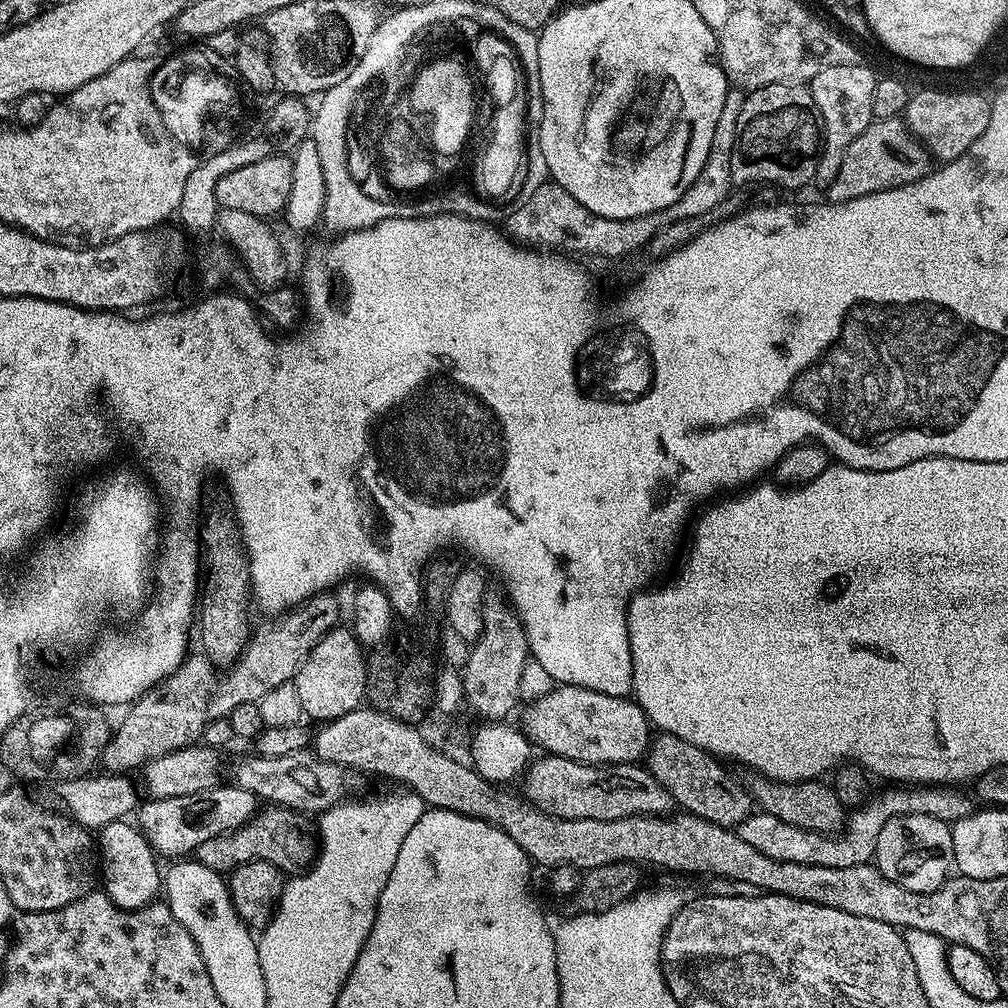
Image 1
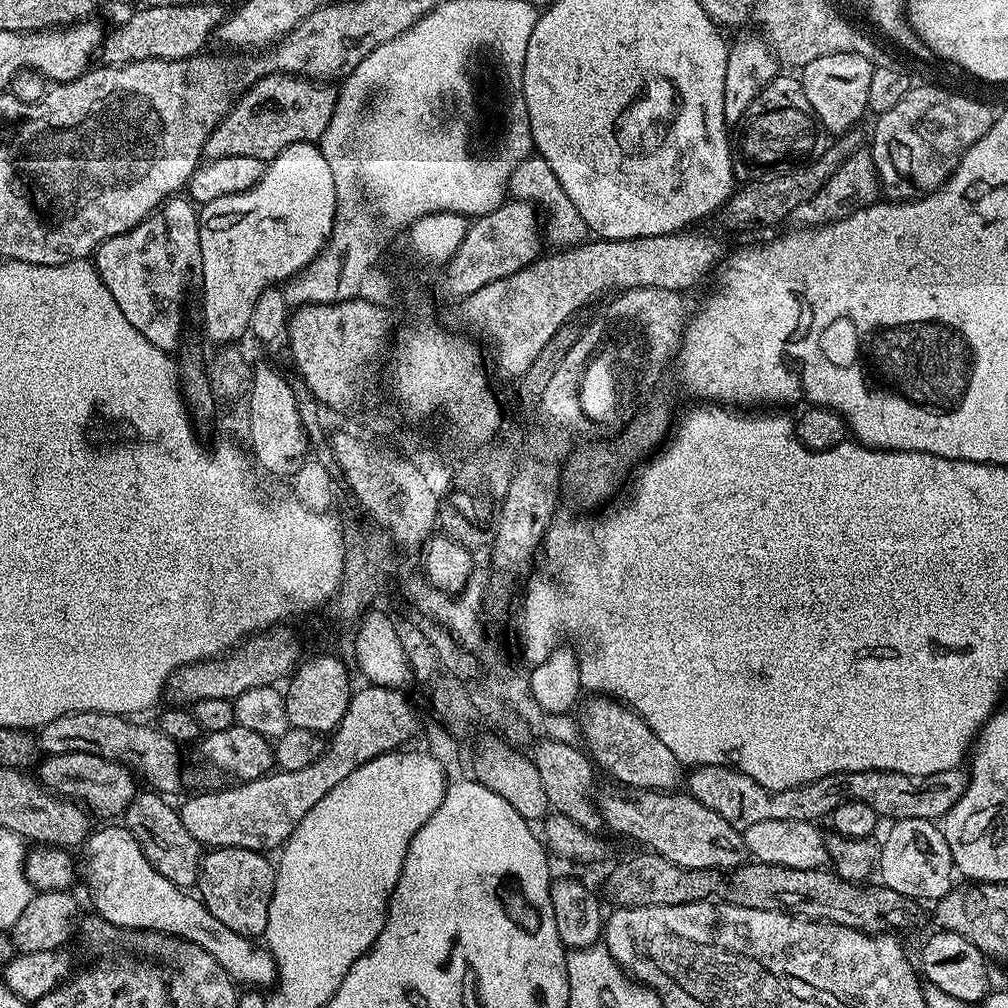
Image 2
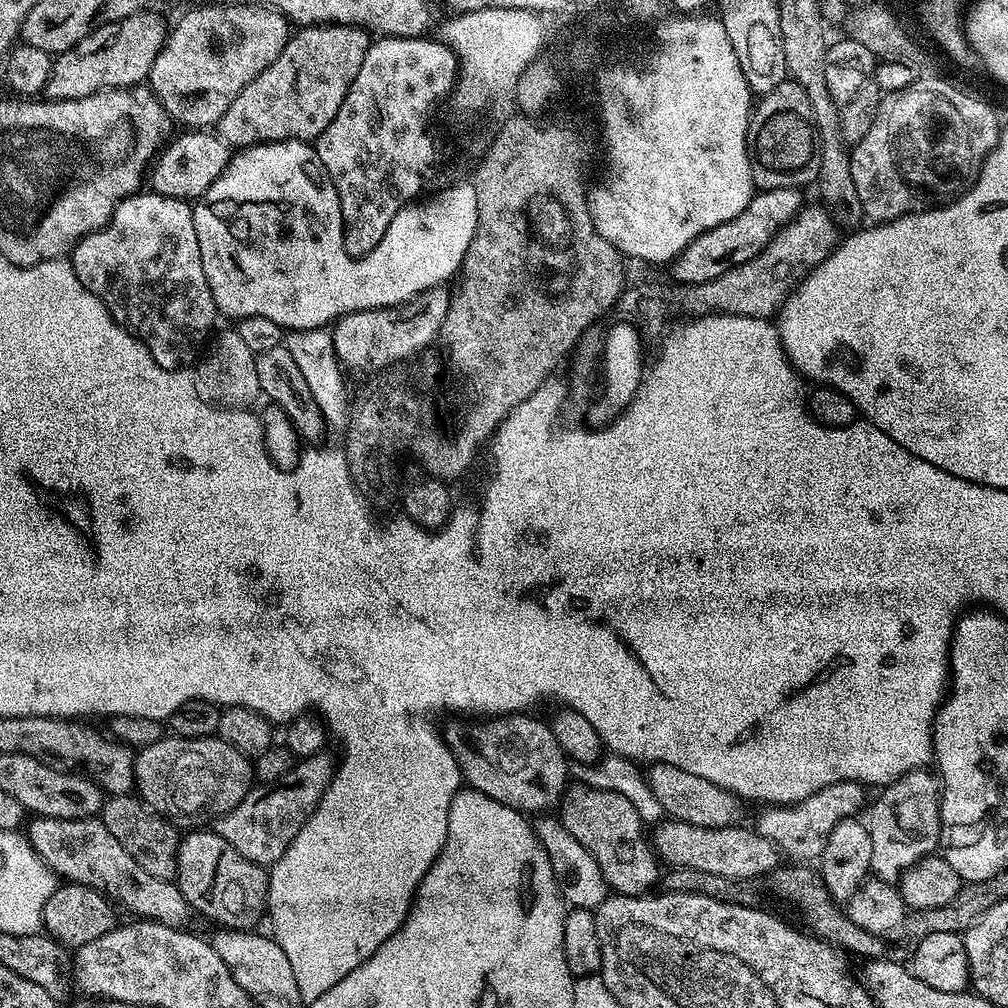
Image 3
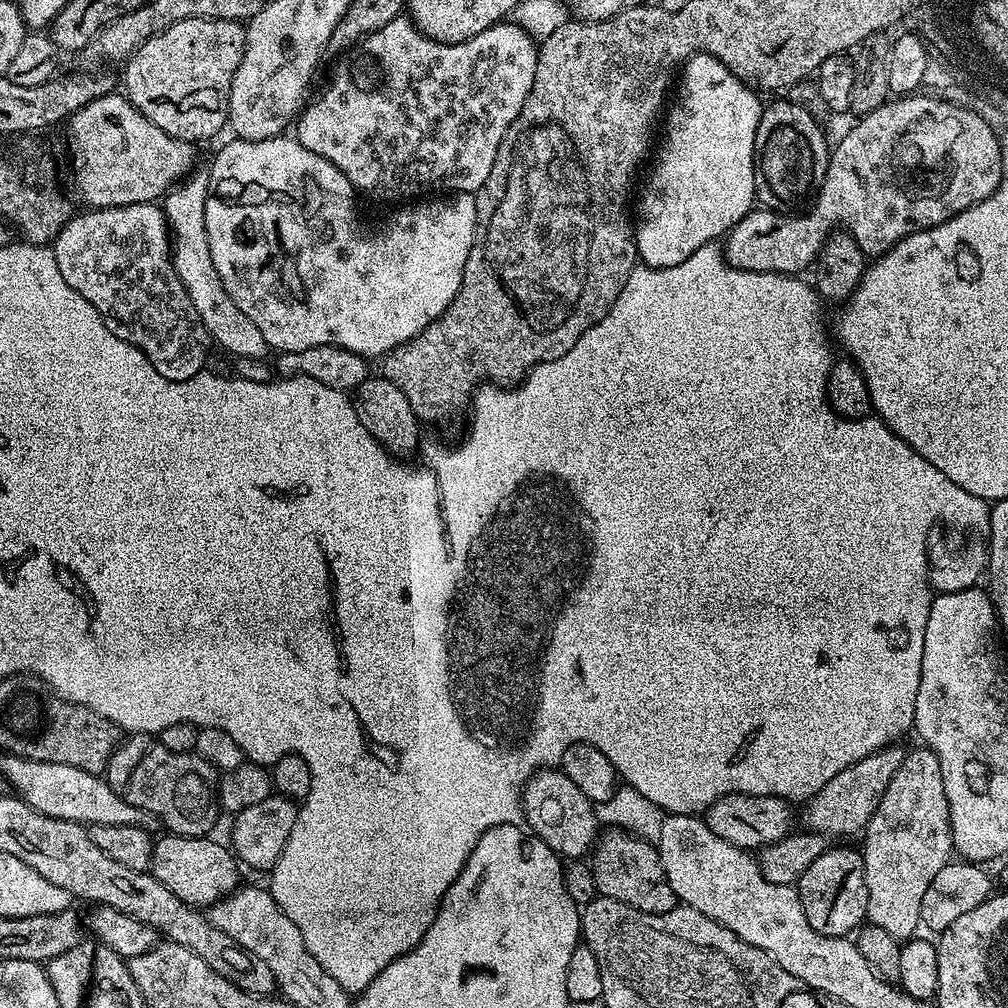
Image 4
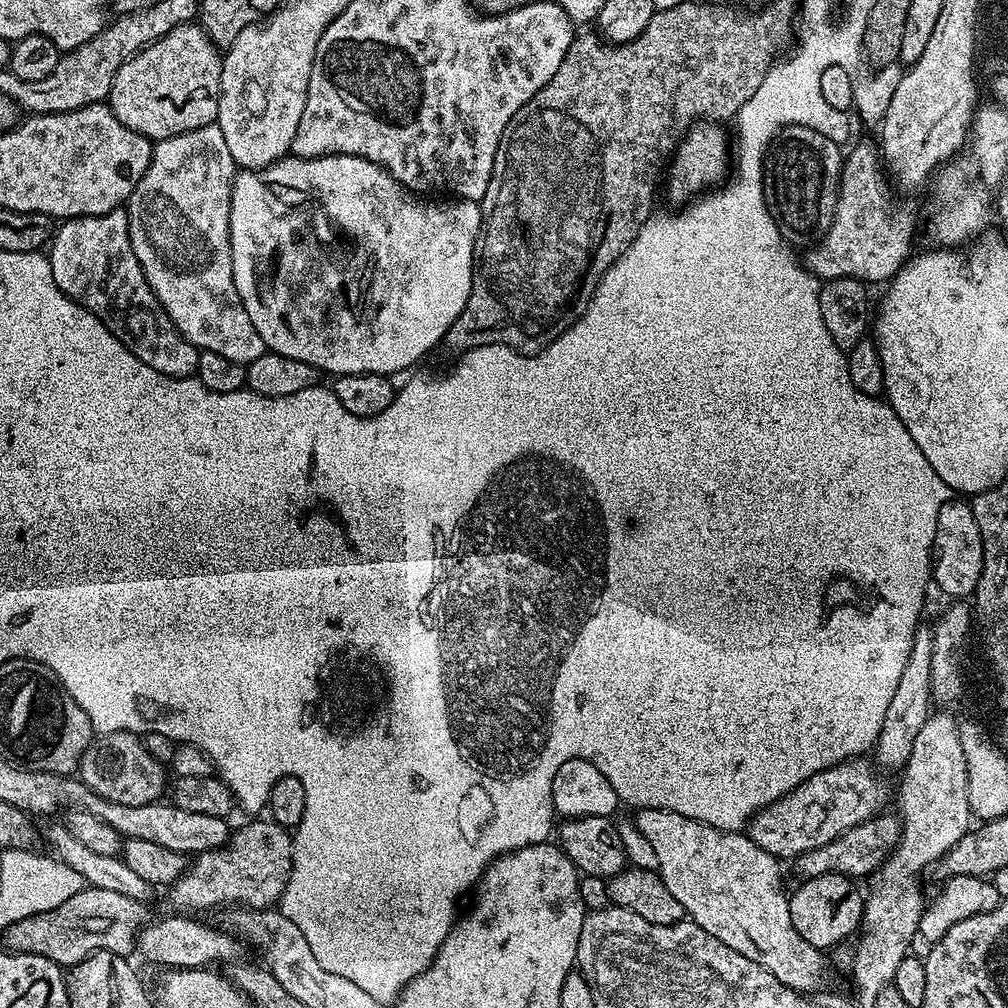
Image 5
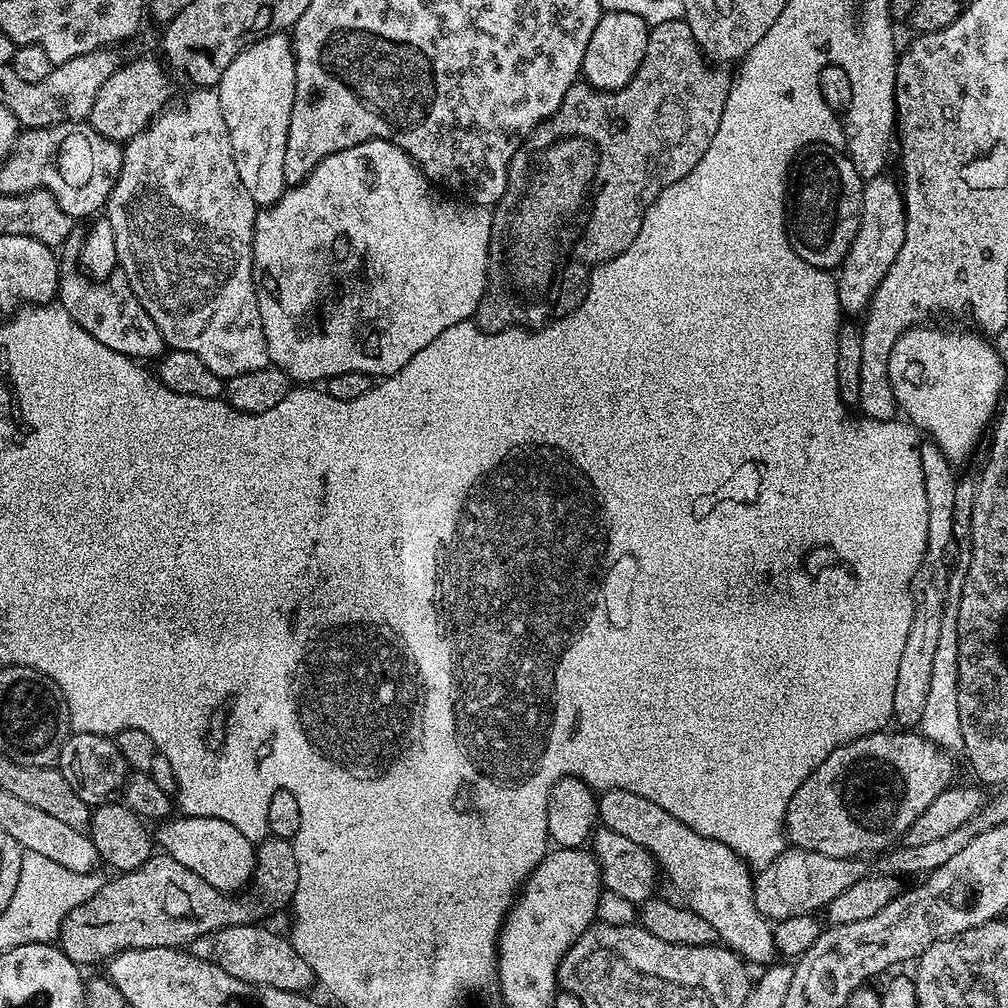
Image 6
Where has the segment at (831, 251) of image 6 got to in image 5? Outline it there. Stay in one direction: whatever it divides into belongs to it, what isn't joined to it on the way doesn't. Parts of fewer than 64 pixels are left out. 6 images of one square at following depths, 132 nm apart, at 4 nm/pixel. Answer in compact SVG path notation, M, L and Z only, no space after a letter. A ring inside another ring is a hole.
M792 124L777 134L768 150L768 158L764 162L764 197L776 225L784 233L785 241L797 249L800 247L804 250L819 244L836 217L836 203L840 197L840 175L844 169L845 158L845 153L840 152L836 144L839 143L833 137L818 134L818 130L810 130L810 126Z

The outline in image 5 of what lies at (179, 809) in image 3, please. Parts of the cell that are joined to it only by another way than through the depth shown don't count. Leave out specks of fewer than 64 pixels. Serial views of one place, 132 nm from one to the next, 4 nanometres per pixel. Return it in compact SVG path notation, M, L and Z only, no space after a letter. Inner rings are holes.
M106 732L97 735L82 754L78 779L94 794L122 806L154 804L165 795L165 765L160 764L146 750L143 739L134 732Z

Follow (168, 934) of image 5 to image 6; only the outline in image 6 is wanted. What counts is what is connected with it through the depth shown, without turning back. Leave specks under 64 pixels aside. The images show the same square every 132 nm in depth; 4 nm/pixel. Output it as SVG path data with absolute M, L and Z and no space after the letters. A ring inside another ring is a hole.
M263 923L235 924L229 928L215 928L210 934L202 934L192 941L190 954L194 958L202 958L208 964L218 966L226 974L238 978L242 982L261 984L264 988L286 990L304 994L308 987L316 984L316 975L310 970L306 958L294 950L291 939L287 935L279 936Z

